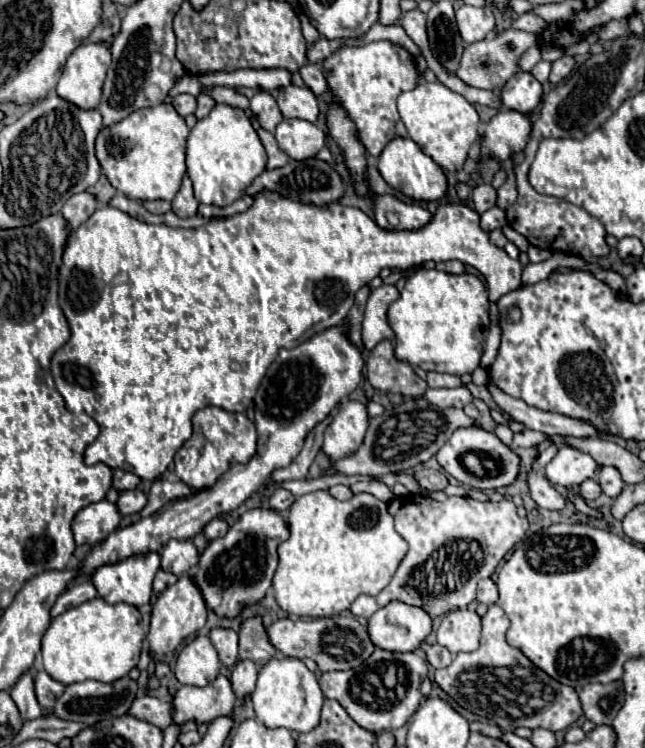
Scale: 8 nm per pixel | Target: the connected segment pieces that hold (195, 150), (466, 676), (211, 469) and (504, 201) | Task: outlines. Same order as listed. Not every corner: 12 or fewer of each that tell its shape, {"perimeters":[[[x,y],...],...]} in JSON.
{"perimeters":[[[215,104],[187,138],[199,202],[227,206],[265,170],[241,108]],[[499,606],[481,646],[435,682],[459,706],[517,726],[565,730],[583,712],[571,686],[505,640]],[[205,406],[175,474],[211,488],[257,450],[245,414]],[[507,172],[505,184],[497,190],[497,206],[507,206],[517,198],[515,176]]]}

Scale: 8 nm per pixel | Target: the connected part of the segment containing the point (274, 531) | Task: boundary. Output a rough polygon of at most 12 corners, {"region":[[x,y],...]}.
{"region":[[271,508],[245,512],[193,572],[205,604],[259,604],[289,538]]}

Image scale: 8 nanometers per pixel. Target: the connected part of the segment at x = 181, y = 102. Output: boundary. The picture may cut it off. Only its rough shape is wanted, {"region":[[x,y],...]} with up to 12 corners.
{"region":[[179,94],[173,98],[173,108],[179,116],[195,112],[195,96]]}

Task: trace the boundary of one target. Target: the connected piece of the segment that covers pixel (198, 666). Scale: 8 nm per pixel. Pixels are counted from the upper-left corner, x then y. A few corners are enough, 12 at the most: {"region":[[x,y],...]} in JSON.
{"region":[[207,636],[177,656],[181,684],[203,688],[217,678],[219,656]]}

